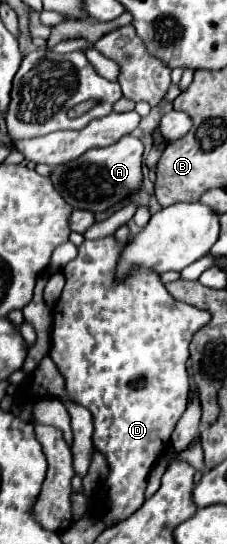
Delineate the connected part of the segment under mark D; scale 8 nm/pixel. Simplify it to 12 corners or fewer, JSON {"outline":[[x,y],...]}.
{"outline":[[113,236],[63,268],[49,358],[93,414],[105,528],[143,506],[211,320]]}

